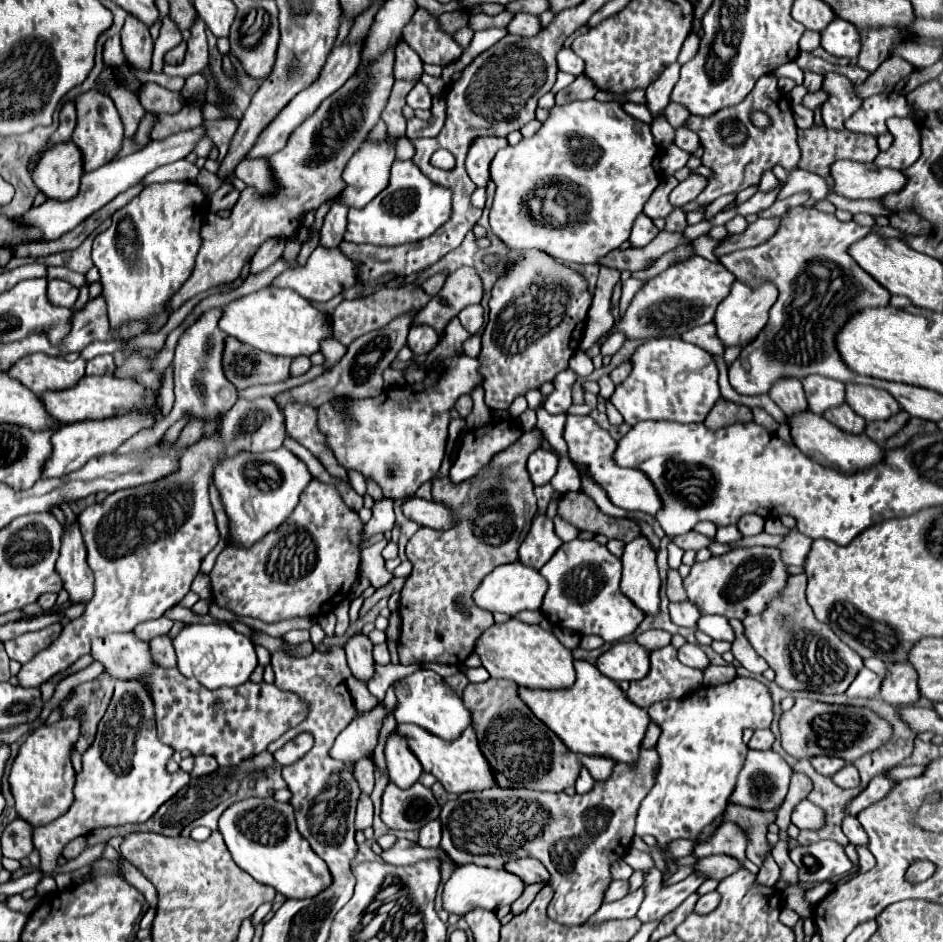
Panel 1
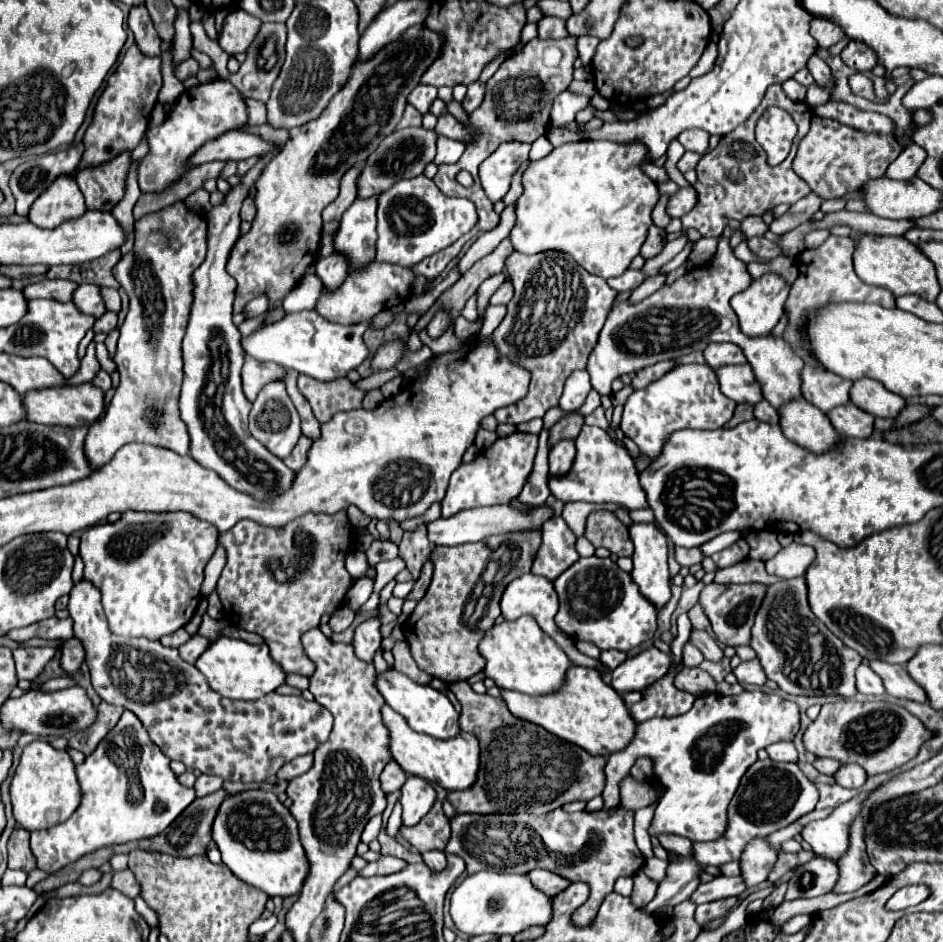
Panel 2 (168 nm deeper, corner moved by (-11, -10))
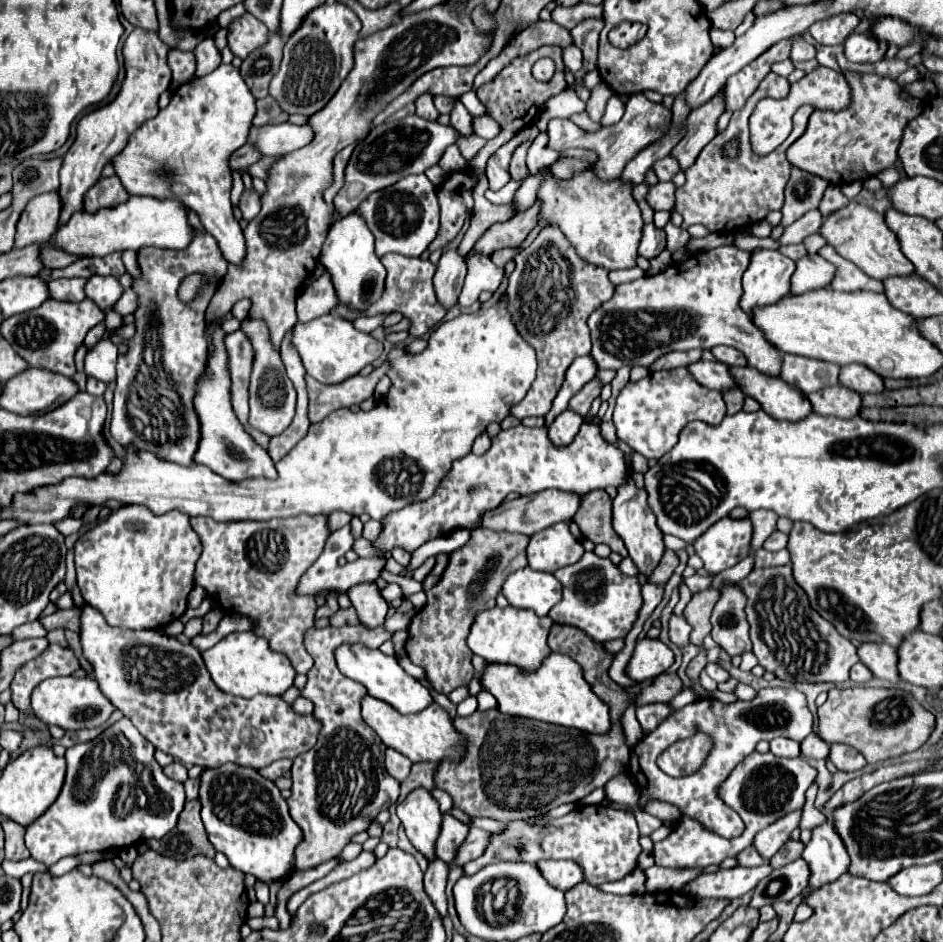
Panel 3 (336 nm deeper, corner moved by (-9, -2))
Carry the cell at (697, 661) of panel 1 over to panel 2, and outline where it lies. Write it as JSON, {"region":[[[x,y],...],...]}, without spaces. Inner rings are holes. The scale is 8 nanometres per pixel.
{"region":[[[690,644],[684,646],[684,666],[686,668],[696,668],[702,664],[702,660],[704,660],[704,656],[696,646],[690,646]]]}

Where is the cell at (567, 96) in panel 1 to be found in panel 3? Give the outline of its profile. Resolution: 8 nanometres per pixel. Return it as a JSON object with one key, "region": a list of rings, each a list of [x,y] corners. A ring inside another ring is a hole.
{"region":[[[582,112],[582,114],[574,114],[572,118],[570,118],[574,124],[578,124],[580,128],[584,128],[586,132],[596,132],[600,126],[598,124],[594,124],[588,116],[586,116],[586,112]]]}

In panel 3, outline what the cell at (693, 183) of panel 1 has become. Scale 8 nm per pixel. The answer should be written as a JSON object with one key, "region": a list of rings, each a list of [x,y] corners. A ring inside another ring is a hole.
{"region":[[[658,182],[654,186],[650,186],[648,194],[646,194],[646,202],[650,204],[652,210],[672,210],[674,206],[674,184],[672,182]]]}

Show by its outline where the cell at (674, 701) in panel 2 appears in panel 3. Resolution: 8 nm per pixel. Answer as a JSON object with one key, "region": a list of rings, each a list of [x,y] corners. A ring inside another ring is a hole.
{"region":[[[652,704],[652,706],[636,708],[636,718],[638,718],[640,728],[642,728],[642,738],[646,734],[650,734],[670,714],[672,714],[672,710],[668,708],[668,704]]]}

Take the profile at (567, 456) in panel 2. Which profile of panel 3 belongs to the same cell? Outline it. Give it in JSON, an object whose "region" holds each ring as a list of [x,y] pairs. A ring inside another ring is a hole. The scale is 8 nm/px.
{"region":[[[564,410],[554,418],[554,422],[548,426],[548,436],[556,446],[566,446],[572,442],[572,438],[578,434],[580,426],[584,424],[584,418],[572,410]]]}

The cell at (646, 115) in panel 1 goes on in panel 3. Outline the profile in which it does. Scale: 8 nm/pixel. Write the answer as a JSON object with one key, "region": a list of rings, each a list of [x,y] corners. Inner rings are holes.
{"region":[[[564,90],[554,98],[548,98],[548,102],[544,104],[544,108],[540,108],[540,114],[536,118],[536,126],[540,132],[546,130],[548,120],[552,118],[570,118],[576,112],[584,112],[586,103],[580,102],[580,98],[576,98],[574,90]]]}

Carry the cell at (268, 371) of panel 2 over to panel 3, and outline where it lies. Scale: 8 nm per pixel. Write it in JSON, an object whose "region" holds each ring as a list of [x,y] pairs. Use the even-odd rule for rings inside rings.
{"region":[[[236,330],[224,338],[224,346],[228,350],[228,370],[232,380],[232,408],[236,410],[236,418],[244,426],[244,430],[254,438],[256,444],[260,444],[264,450],[268,450],[270,438],[262,434],[260,430],[252,428],[248,424],[248,378],[252,372],[252,346],[244,332]]]}

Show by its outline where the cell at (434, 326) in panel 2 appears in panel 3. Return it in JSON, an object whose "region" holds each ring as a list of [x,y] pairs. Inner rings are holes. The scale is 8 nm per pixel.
{"region":[[[458,248],[444,250],[434,274],[434,290],[444,308],[456,306],[456,296],[460,294],[460,286],[464,284],[464,276],[466,262],[464,256],[460,256]]]}

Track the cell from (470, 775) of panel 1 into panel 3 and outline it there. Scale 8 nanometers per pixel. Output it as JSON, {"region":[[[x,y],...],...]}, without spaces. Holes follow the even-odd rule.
{"region":[[[372,696],[362,698],[362,718],[364,722],[374,728],[374,732],[382,738],[388,748],[394,748],[408,756],[412,762],[442,762],[444,758],[460,760],[464,756],[464,736],[458,734],[452,726],[452,720],[444,708],[432,702],[428,708],[416,714],[400,714],[388,702],[382,702]]]}

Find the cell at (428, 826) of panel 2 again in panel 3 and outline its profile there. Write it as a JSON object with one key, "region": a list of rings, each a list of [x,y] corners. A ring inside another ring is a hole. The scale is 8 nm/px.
{"region":[[[444,814],[444,826],[440,830],[440,838],[436,840],[436,854],[446,864],[452,864],[456,858],[456,850],[468,836],[468,826],[460,820]]]}

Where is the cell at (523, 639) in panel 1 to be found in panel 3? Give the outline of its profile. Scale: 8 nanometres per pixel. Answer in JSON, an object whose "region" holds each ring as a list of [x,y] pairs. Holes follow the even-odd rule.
{"region":[[[506,606],[506,608],[490,608],[484,610],[476,616],[472,628],[470,628],[470,636],[468,636],[468,648],[482,656],[486,662],[498,662],[498,664],[514,664],[528,670],[536,670],[536,666],[540,664],[540,660],[544,660],[550,654],[550,648],[546,644],[550,626],[554,622],[544,616],[536,616],[532,610],[520,610],[514,606]]]}

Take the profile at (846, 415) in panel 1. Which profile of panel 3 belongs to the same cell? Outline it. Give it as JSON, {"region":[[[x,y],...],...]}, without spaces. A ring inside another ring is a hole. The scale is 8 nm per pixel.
{"region":[[[826,386],[818,392],[808,394],[812,410],[824,416],[838,416],[838,418],[852,418],[858,416],[862,406],[860,394],[854,390],[846,390],[846,386]]]}

